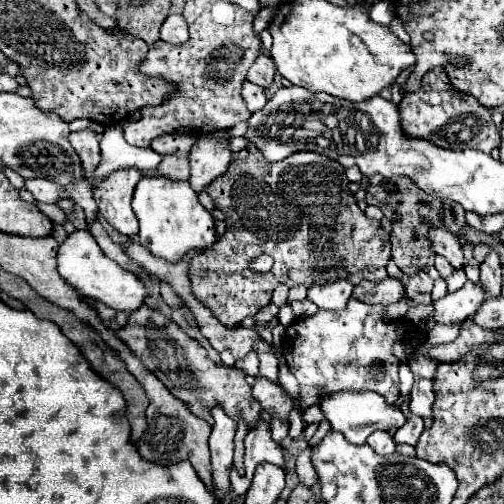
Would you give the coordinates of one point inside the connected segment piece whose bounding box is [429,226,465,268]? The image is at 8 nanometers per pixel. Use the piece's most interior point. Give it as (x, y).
(443, 242)

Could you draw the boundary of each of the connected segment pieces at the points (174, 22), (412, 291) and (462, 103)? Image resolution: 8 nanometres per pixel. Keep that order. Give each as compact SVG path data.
M169 16L163 26L161 26L161 40L169 44L183 44L187 42L189 32L187 32L187 22L183 16Z
M419 270L409 278L405 290L409 298L415 298L421 292L431 292L431 288L433 288L433 278L427 274L427 270Z
M443 68L429 70L417 92L403 94L397 110L401 130L407 138L429 140L431 144L441 148L477 148L483 152L491 152L501 144L499 128L491 118L491 110L479 104L471 94L455 90L447 82Z

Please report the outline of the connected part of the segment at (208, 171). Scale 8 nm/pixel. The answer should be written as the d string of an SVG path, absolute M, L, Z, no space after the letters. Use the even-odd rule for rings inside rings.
M215 132L211 136L197 138L189 152L191 178L189 184L195 192L201 192L209 182L221 176L231 162L231 138L229 132Z

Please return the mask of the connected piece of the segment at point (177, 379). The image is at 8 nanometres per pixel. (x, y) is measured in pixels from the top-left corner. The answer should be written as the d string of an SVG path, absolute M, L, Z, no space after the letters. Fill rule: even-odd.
M147 304L139 306L129 314L127 326L117 330L117 336L123 338L123 342L131 348L131 352L145 364L147 370L151 370L165 386L167 390L183 400L189 410L207 420L211 424L209 408L215 404L221 404L227 414L237 420L239 414L249 422L249 426L255 424L255 418L261 414L259 402L251 396L251 386L245 382L245 374L239 368L225 368L217 366L205 352L205 348L189 338L171 318L167 318L163 312L149 308ZM239 406L239 408L237 408Z

